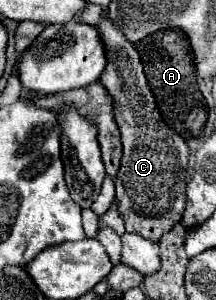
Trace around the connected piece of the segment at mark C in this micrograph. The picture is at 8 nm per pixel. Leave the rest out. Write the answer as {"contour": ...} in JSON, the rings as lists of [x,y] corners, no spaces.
{"contour":[[[103,17],[97,27],[109,61],[101,83],[113,99],[115,121],[119,125],[123,143],[123,159],[119,173],[115,175],[117,211],[125,221],[127,233],[137,233],[151,241],[159,241],[161,235],[181,219],[187,203],[185,187],[189,147],[187,141],[165,123],[133,43],[127,41],[127,37],[123,37],[123,33],[107,17]]]}

